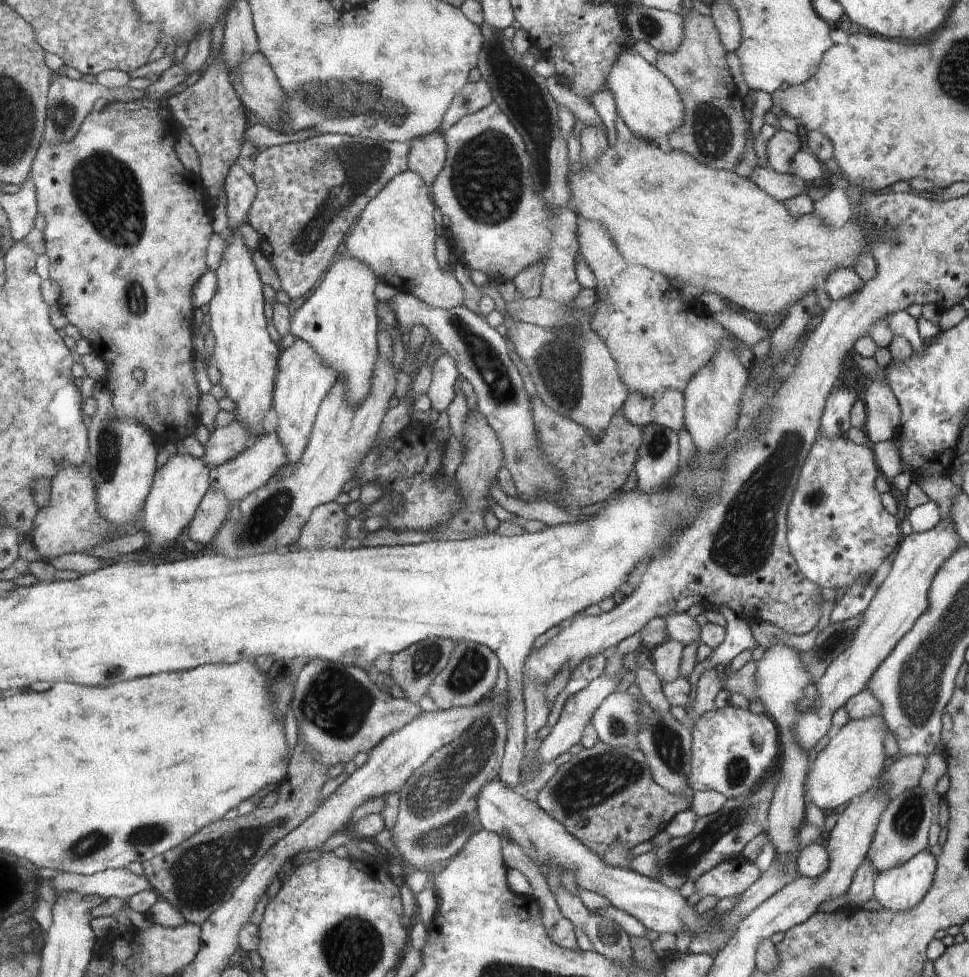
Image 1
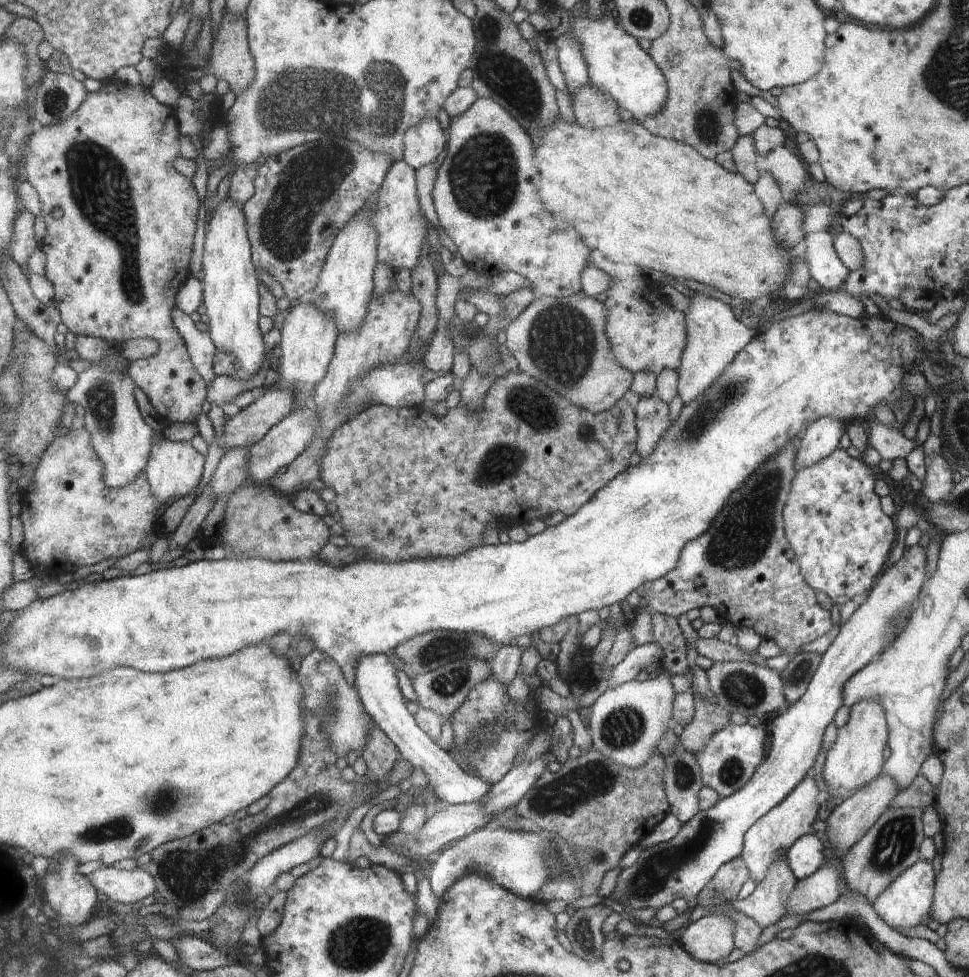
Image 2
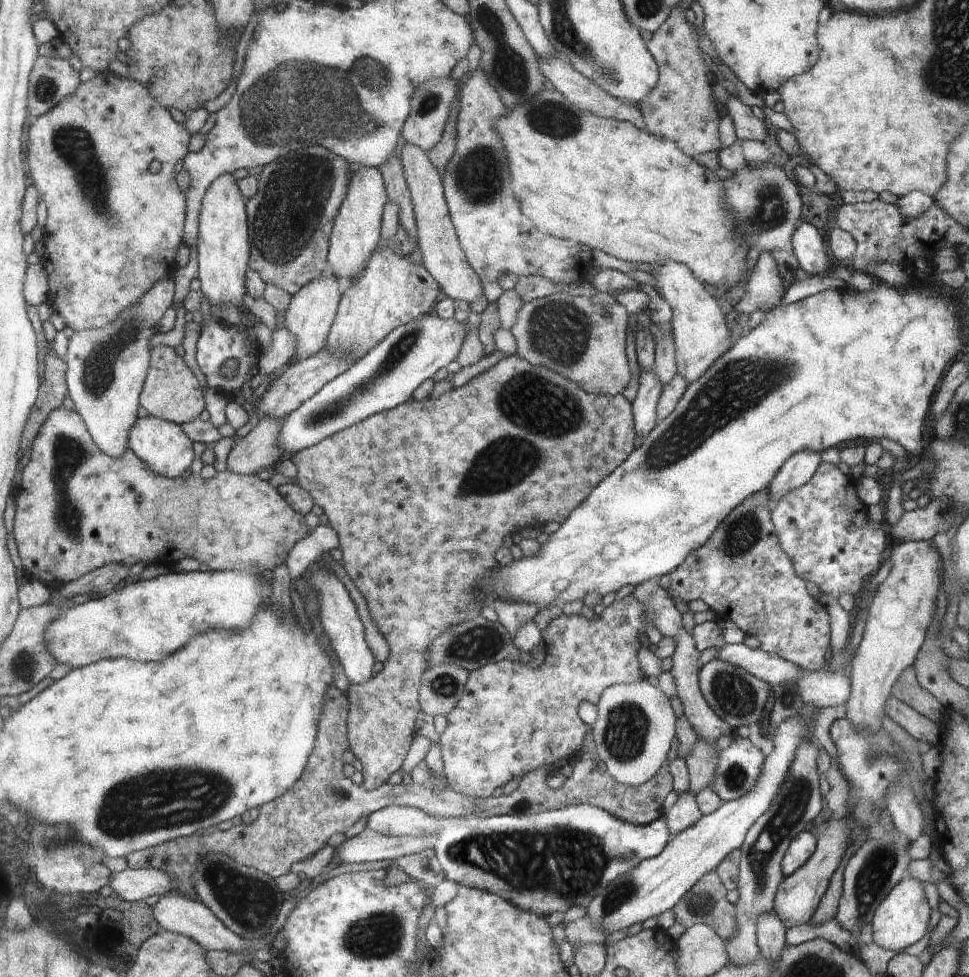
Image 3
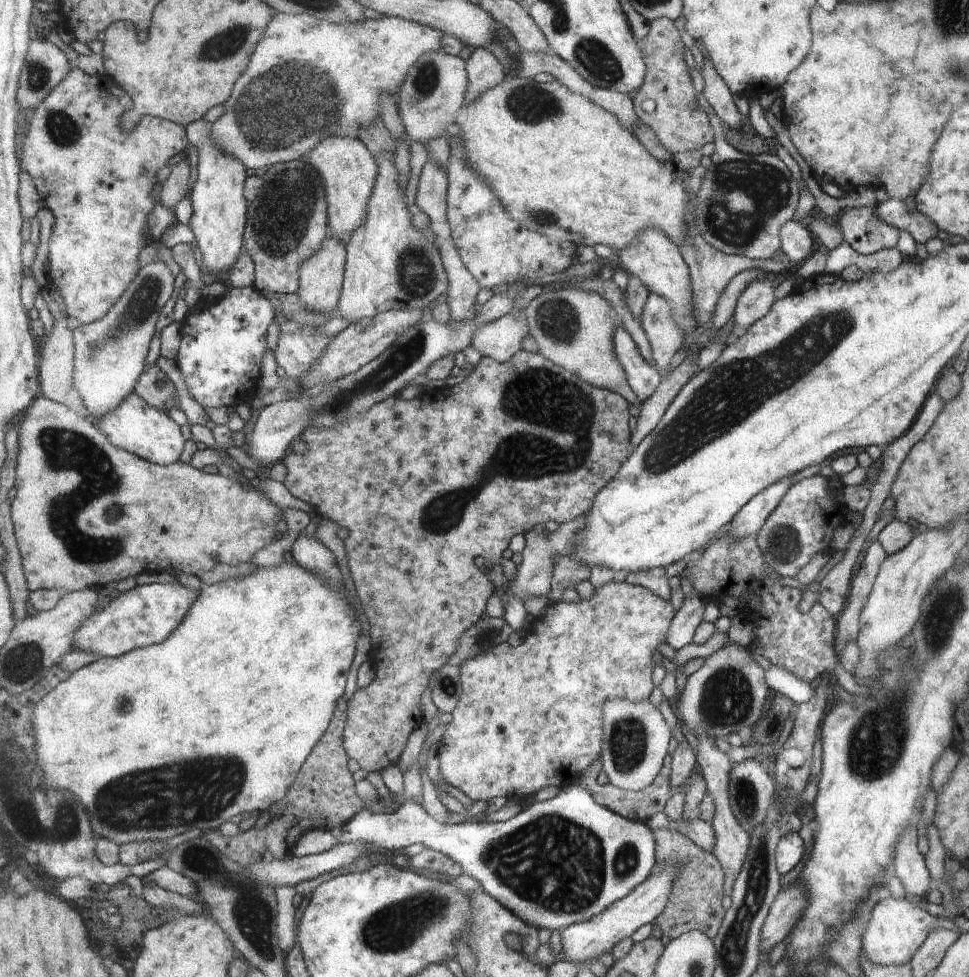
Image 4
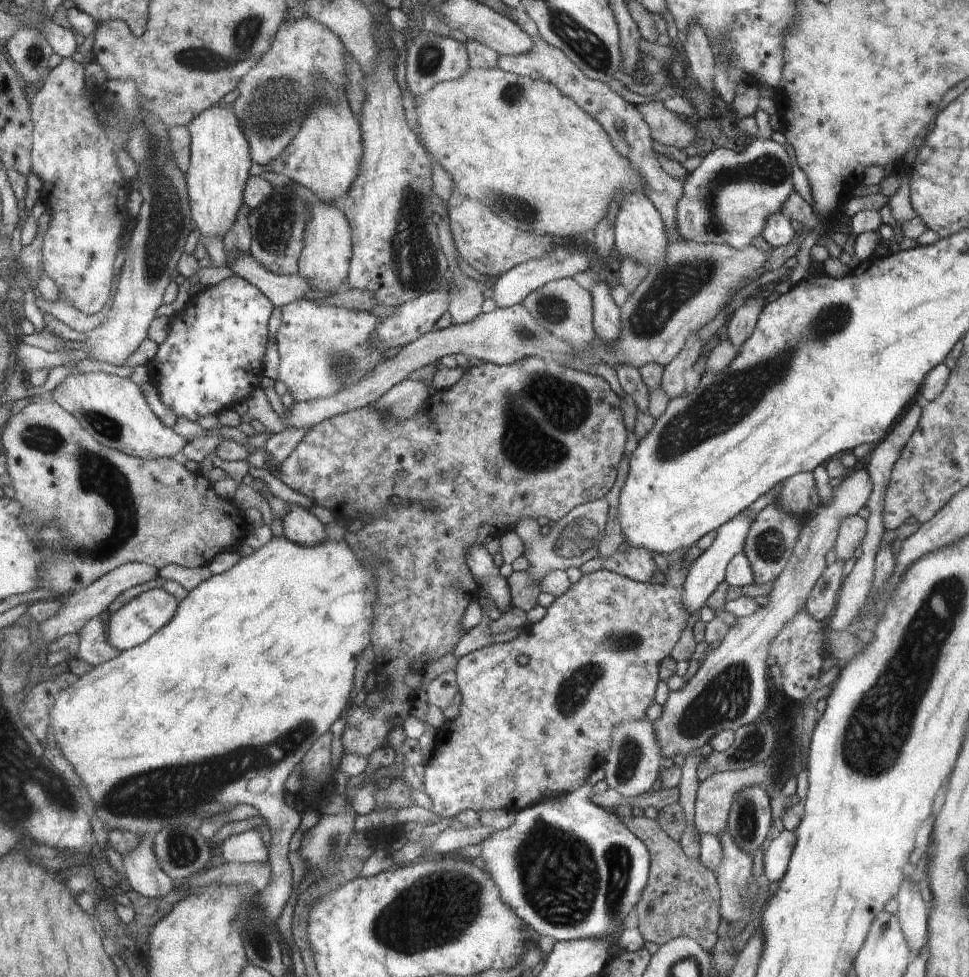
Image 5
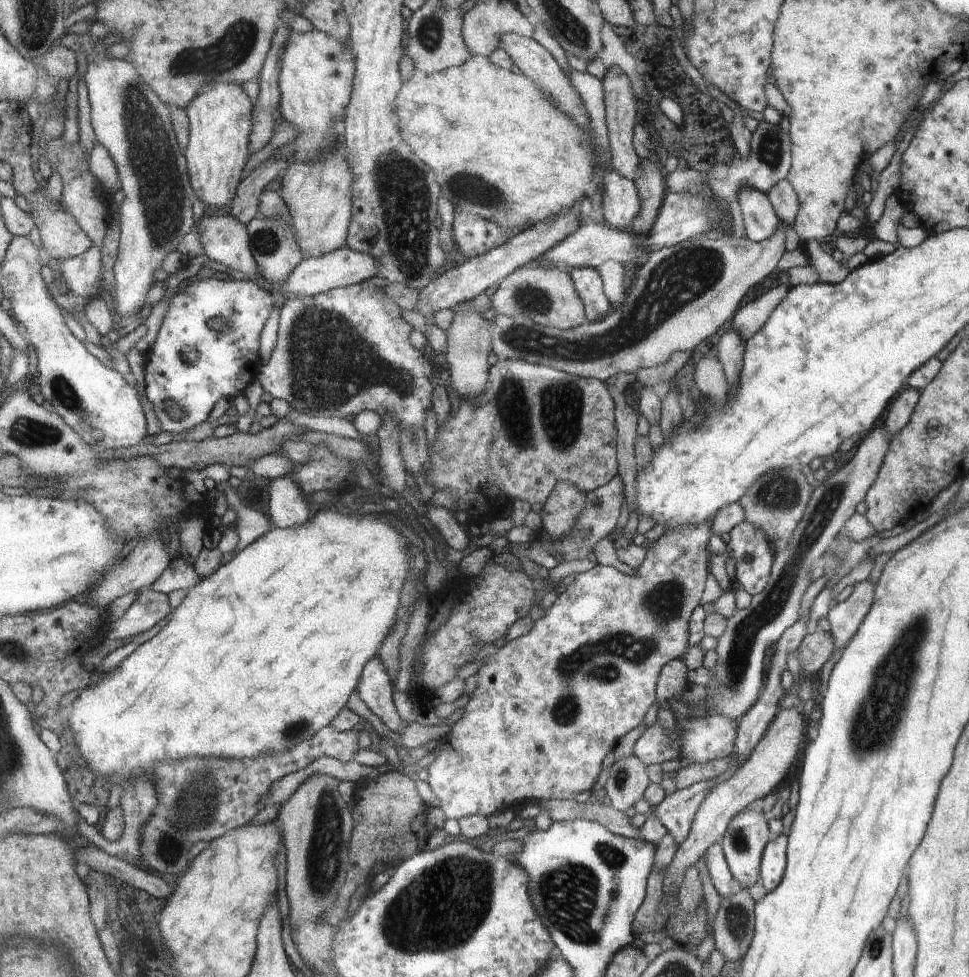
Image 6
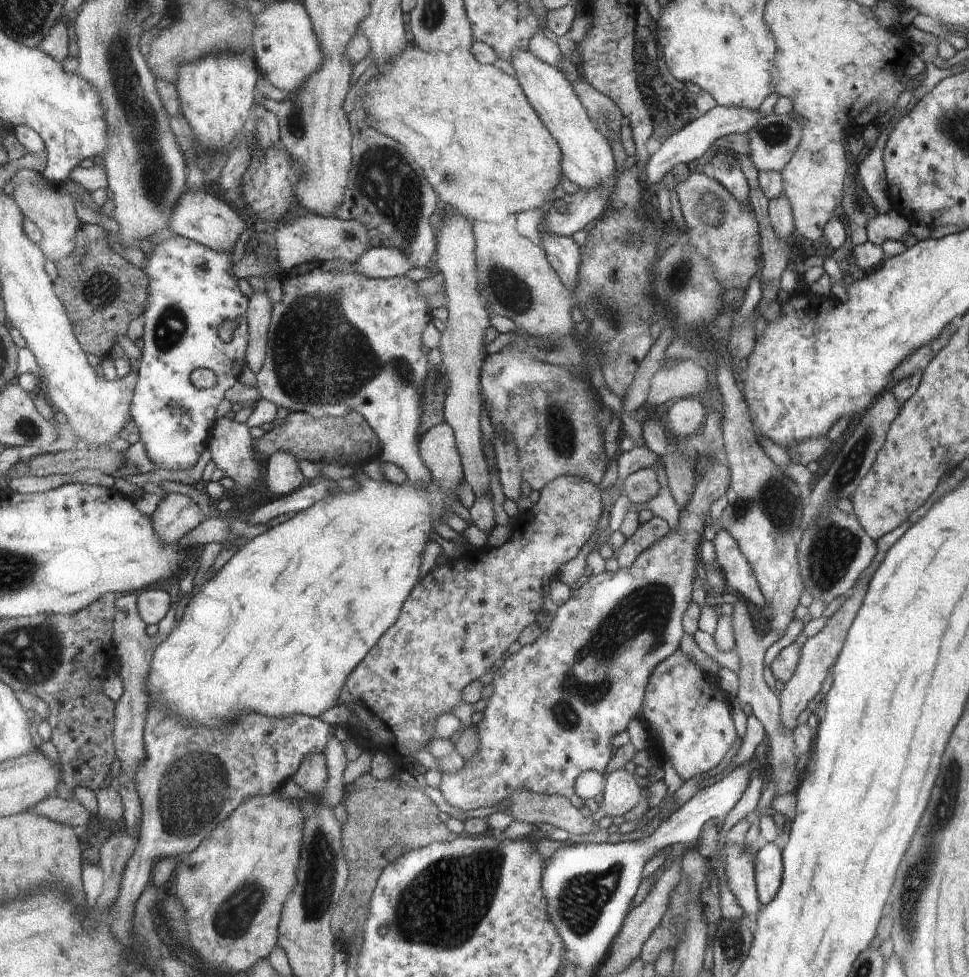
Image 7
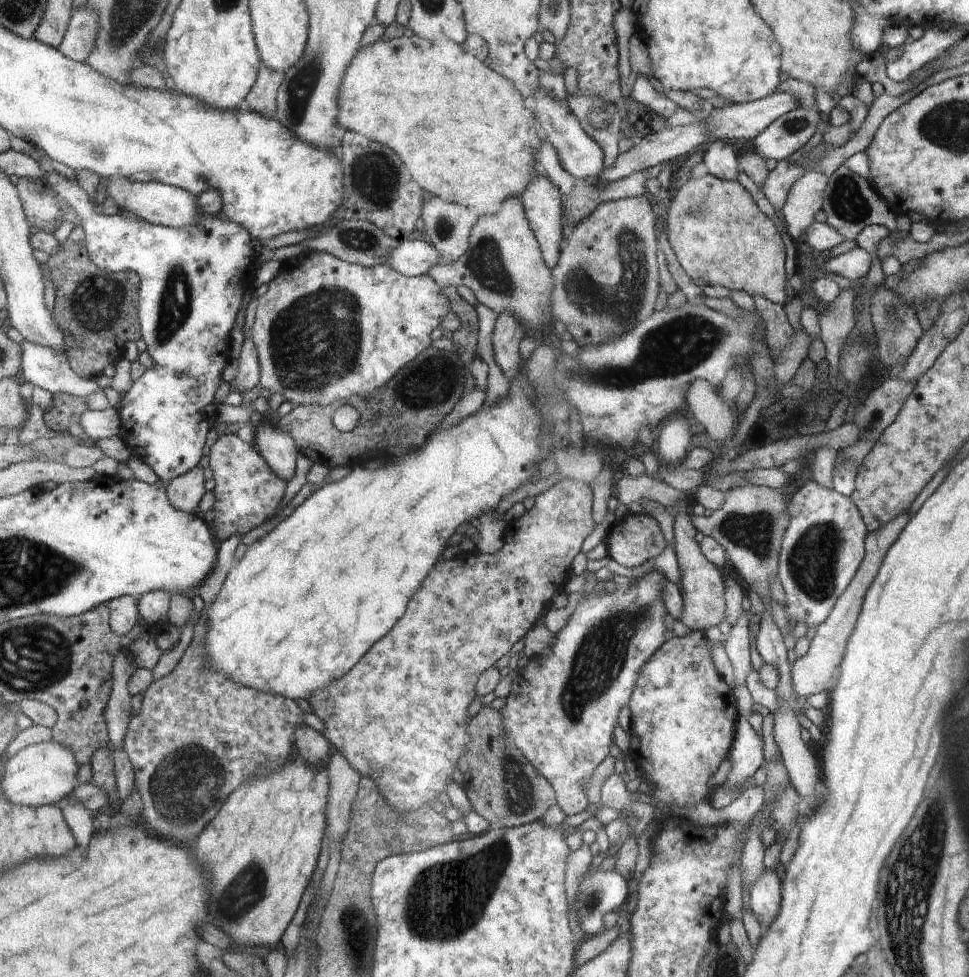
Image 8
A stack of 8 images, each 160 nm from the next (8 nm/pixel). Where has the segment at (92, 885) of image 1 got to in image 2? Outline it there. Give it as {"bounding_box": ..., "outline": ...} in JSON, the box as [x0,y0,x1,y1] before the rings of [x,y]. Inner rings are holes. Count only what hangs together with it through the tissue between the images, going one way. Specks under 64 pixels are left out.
{"bounding_box":[89,866,159,905],"outline":[[[106,866],[90,874],[89,879],[92,879],[92,882],[96,885],[99,892],[107,894],[113,901],[118,901],[128,905],[142,902],[144,898],[156,894],[156,890],[158,891],[159,887],[155,876],[150,874],[148,870],[140,868],[129,871],[114,866]]]}

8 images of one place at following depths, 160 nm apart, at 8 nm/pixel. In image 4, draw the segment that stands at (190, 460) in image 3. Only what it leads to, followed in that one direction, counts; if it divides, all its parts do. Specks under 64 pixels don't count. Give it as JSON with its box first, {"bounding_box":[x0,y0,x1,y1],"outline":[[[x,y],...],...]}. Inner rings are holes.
{"bounding_box":[88,392,189,465],"outline":[[[134,392],[124,404],[116,410],[105,415],[88,416],[92,422],[109,436],[114,446],[129,450],[153,463],[169,465],[178,462],[183,457],[189,442],[184,438],[184,432],[180,424],[175,422],[164,412],[164,409],[156,408],[140,394]]]}

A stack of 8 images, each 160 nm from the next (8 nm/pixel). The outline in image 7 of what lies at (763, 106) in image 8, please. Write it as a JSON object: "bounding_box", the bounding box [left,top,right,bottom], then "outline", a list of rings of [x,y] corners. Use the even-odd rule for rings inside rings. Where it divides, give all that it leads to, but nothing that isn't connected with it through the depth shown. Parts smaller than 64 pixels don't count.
{"bounding_box":[644,105,761,190],"outline":[[[717,105],[706,114],[696,118],[693,122],[682,128],[680,131],[673,133],[669,138],[662,142],[662,146],[658,148],[649,164],[644,164],[644,184],[646,189],[656,190],[660,181],[673,170],[678,164],[688,164],[694,160],[700,159],[707,151],[711,150],[713,143],[722,136],[730,136],[730,134],[746,134],[754,128],[754,124],[761,118],[760,111],[748,110],[748,108],[738,108],[736,106],[724,107]]]}

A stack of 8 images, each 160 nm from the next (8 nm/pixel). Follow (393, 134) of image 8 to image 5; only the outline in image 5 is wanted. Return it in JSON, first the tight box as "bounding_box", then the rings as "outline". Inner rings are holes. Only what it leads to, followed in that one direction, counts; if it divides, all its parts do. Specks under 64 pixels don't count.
{"bounding_box":[415,68,646,240],"outline":[[[469,68],[466,74],[454,81],[444,81],[435,85],[432,92],[426,98],[415,101],[416,120],[418,120],[419,136],[422,138],[422,146],[430,152],[430,157],[435,159],[446,172],[452,176],[454,185],[463,196],[476,200],[483,206],[488,206],[494,214],[500,216],[506,224],[514,226],[525,232],[546,234],[557,238],[570,238],[574,240],[578,236],[591,230],[594,232],[598,223],[604,218],[613,218],[617,207],[622,204],[622,198],[628,198],[630,194],[646,194],[646,180],[634,164],[625,155],[618,151],[613,138],[606,128],[598,123],[584,107],[580,107],[568,95],[562,94],[553,83],[544,79],[536,80],[536,77],[520,76],[510,72],[502,72],[496,68]]]}

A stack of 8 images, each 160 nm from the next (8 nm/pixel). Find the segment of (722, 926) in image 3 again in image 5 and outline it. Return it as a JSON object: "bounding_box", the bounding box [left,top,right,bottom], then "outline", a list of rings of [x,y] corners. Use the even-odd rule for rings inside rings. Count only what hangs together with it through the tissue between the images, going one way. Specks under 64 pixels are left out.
{"bounding_box":[609,810,721,952],"outline":[[[609,810],[618,815],[630,831],[638,836],[652,852],[650,879],[637,903],[638,930],[646,942],[663,946],[666,942],[688,936],[698,940],[711,952],[718,939],[721,893],[717,874],[708,870],[700,858],[684,854],[680,842],[676,842],[662,830],[654,819],[634,817],[629,812]]]}

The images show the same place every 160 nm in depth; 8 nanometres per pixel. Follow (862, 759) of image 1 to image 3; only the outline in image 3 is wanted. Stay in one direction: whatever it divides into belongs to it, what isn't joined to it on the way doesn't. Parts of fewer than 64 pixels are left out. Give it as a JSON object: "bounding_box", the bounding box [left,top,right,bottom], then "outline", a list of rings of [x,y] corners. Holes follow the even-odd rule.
{"bounding_box":[845,541,940,730],"outline":[[[906,541],[898,544],[889,557],[892,568],[887,578],[878,585],[872,602],[867,606],[868,614],[862,640],[852,660],[852,694],[845,702],[847,717],[858,730],[880,726],[880,716],[884,712],[884,702],[890,694],[890,688],[898,680],[900,672],[906,666],[912,666],[921,652],[926,630],[934,616],[934,598],[940,590],[940,552],[936,552],[937,548],[932,547],[933,545],[928,544],[928,541]]]}

